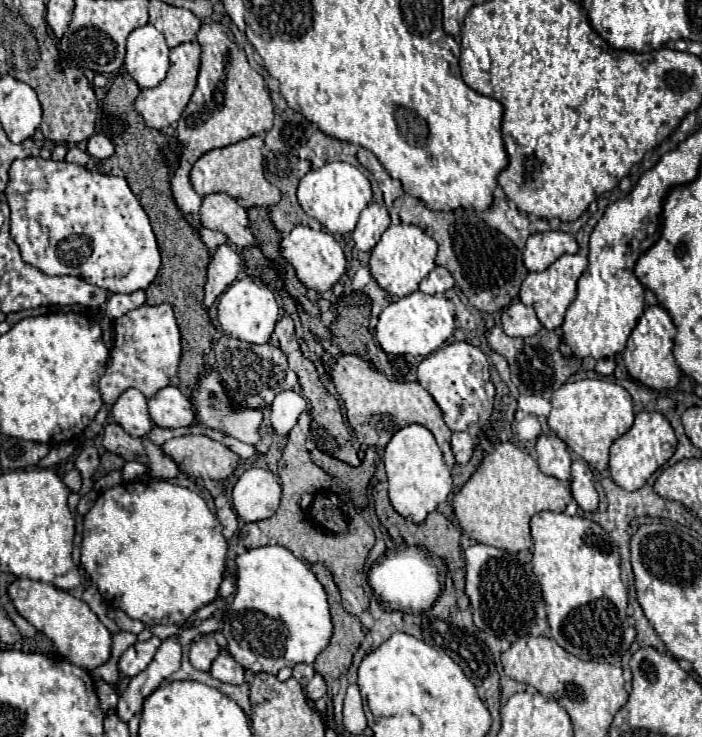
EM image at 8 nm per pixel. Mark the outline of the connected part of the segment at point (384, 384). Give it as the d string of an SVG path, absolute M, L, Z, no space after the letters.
M341 355L333 367L331 377L339 393L339 399L345 403L349 425L353 427L357 441L361 445L385 447L399 429L411 423L419 423L435 435L443 451L445 463L449 467L455 465L455 455L451 451L451 429L443 421L443 413L435 399L419 383L389 381L383 373L371 369L371 365L357 355Z

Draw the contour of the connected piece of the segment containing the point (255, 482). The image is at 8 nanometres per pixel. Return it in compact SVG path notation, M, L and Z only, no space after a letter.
M263 467L247 469L233 487L233 509L243 521L269 519L279 509L279 501L279 479Z

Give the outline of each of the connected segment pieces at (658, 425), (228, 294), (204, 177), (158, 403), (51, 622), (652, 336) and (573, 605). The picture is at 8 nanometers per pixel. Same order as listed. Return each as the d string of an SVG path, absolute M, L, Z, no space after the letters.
M641 411L635 415L633 427L623 437L613 441L609 453L609 475L621 489L637 491L663 463L671 459L675 447L677 447L677 437L669 421L657 411Z
M250 277L231 283L231 287L219 297L217 311L219 311L221 329L229 337L255 343L255 345L263 345L269 341L273 327L277 323L277 317L279 317L279 305L275 301L275 295L267 286L255 282Z
M255 135L255 137L249 137L235 145L229 145L223 149L213 149L213 151L205 153L191 169L190 182L193 189L201 197L211 195L211 193L227 193L245 209L277 205L281 199L281 191L265 179L261 147L263 147L263 139Z
M175 385L163 387L155 397L149 399L149 413L155 425L167 429L189 427L195 421L191 401Z
M33 579L13 581L7 593L15 609L19 611L19 615L23 615L37 631L45 633L53 641L57 653L63 659L71 661L73 665L79 665L85 671L93 671L95 667L111 659L113 639L111 639L109 629L99 621L99 617L79 597L67 591L61 591L49 583L33 581Z
M653 305L653 307L647 307L645 313L641 315L637 327L633 329L633 333L629 335L627 339L627 347L625 347L625 353L623 353L623 361L625 361L625 367L629 371L629 375L643 383L645 387L649 389L655 389L655 391L661 391L661 389L673 389L677 383L679 383L679 377L681 377L681 371L675 363L675 357L673 357L673 339L675 339L675 325L669 317L669 313L661 307L661 305Z
M541 511L535 513L531 519L531 537L533 537L533 571L541 583L553 639L565 651L583 661L617 663L619 657L635 641L637 631L627 621L629 595L625 583L621 581L621 555L611 535L591 519Z

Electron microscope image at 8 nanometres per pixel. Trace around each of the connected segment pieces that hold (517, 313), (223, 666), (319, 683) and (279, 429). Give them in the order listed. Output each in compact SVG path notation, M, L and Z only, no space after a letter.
M515 301L501 311L501 323L505 333L511 337L531 337L541 329L535 309L523 305L521 301Z
M219 653L219 657L213 661L209 673L223 683L245 685L245 671L229 653Z
M315 673L315 675L313 675L313 679L311 679L311 681L309 681L309 685L307 685L307 699L315 701L315 699L323 697L325 693L327 693L325 679L323 679L319 673Z
M283 391L271 405L271 425L279 437L287 437L299 415L307 409L307 401L295 391Z

